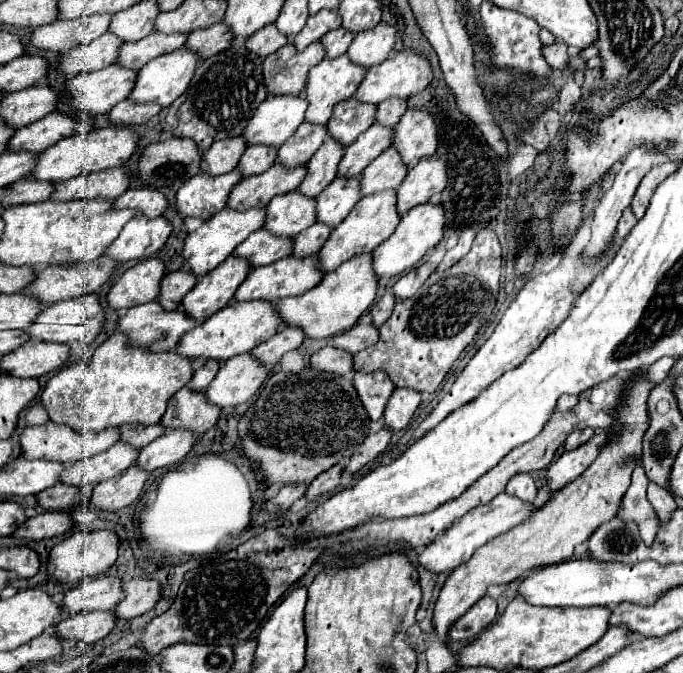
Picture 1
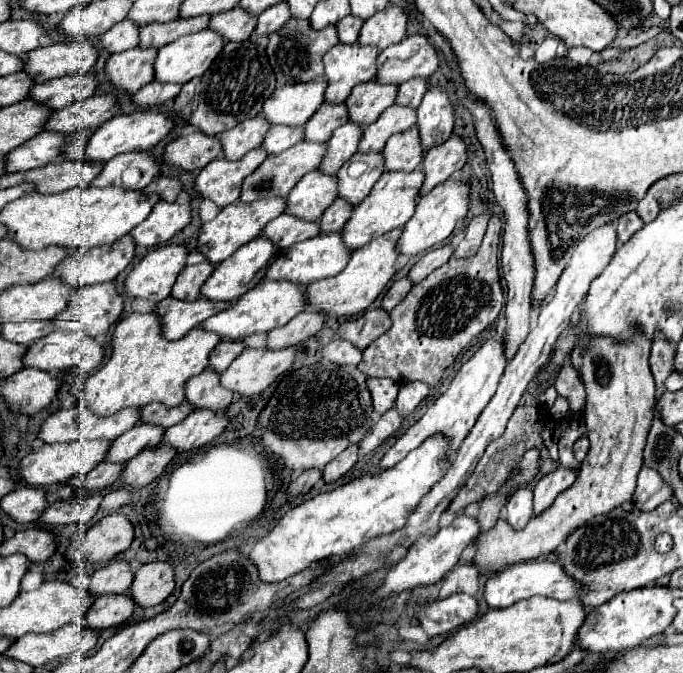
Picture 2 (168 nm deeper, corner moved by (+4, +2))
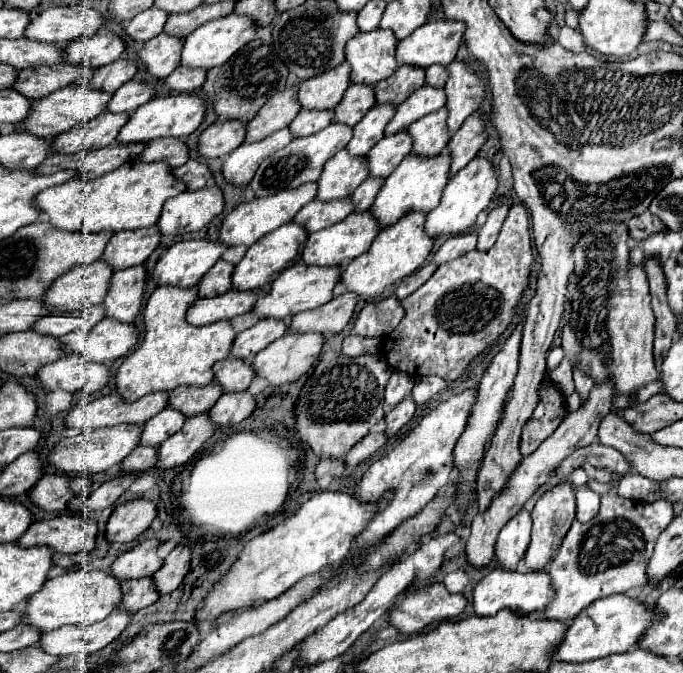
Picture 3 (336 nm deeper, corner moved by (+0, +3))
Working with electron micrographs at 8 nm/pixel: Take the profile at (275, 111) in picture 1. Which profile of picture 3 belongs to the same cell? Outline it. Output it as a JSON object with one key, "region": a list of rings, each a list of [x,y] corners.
{"region":[[[344,62],[342,66],[336,66],[326,74],[318,74],[310,80],[302,80],[296,86],[298,104],[306,110],[332,110],[342,100],[342,94],[350,84],[348,74],[350,74],[350,66],[346,66]]]}

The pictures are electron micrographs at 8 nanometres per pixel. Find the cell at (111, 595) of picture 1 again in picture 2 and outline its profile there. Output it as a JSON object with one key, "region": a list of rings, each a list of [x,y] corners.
{"region":[[[110,561],[92,575],[88,591],[98,597],[104,593],[126,593],[134,581],[134,565],[128,561]]]}

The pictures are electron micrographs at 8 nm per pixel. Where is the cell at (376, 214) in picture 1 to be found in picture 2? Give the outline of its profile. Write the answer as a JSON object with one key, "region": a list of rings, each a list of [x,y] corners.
{"region":[[[414,169],[412,173],[390,171],[390,175],[382,175],[376,181],[376,185],[372,187],[372,191],[368,193],[368,197],[354,207],[350,221],[342,229],[344,243],[350,249],[358,249],[358,247],[366,245],[368,241],[396,229],[396,227],[404,227],[416,211],[418,187],[422,187],[422,171],[420,169]]]}

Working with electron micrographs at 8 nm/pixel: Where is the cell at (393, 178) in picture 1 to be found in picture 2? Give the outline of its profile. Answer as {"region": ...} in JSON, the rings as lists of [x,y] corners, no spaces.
{"region":[[[418,125],[392,135],[386,143],[386,171],[414,171],[422,165],[422,155],[426,149],[422,147]]]}

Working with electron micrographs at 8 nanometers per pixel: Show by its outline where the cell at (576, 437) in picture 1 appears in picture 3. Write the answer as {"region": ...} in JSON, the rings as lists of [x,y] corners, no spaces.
{"region":[[[596,442],[596,444],[584,446],[584,448],[576,450],[574,454],[570,454],[562,462],[562,466],[556,470],[558,478],[566,478],[574,468],[582,466],[584,462],[588,462],[588,464],[592,464],[596,468],[606,468],[614,476],[624,476],[628,472],[628,468],[630,468],[630,464],[624,460],[624,456],[618,450]]]}

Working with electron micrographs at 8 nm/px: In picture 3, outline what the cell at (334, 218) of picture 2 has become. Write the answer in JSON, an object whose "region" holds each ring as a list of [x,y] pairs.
{"region":[[[366,178],[362,182],[362,186],[348,198],[352,202],[352,206],[354,206],[354,212],[358,212],[358,210],[364,212],[364,210],[368,210],[372,206],[382,182],[384,180],[380,180],[380,178]]]}

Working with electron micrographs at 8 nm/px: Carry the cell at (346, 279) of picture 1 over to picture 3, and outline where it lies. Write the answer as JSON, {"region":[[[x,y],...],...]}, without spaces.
{"region":[[[410,212],[410,214],[402,216],[396,224],[380,230],[376,240],[368,248],[368,252],[354,258],[350,264],[346,264],[342,268],[340,284],[344,284],[344,288],[348,292],[354,292],[362,302],[370,302],[370,300],[382,296],[382,292],[388,286],[392,286],[394,282],[406,278],[414,270],[418,270],[426,262],[426,258],[432,250],[432,244],[434,244],[434,240],[424,232],[424,214]]]}

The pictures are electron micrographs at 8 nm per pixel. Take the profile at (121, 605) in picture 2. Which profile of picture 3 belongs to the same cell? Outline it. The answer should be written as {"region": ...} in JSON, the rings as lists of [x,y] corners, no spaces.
{"region":[[[152,578],[120,582],[120,590],[122,590],[122,602],[118,608],[126,612],[138,612],[158,600],[158,592],[154,590]]]}

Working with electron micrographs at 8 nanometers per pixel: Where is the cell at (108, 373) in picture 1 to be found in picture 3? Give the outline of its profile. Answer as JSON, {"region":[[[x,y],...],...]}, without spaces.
{"region":[[[160,286],[152,292],[144,306],[144,334],[140,344],[124,358],[116,372],[116,392],[122,400],[134,402],[152,392],[170,392],[178,386],[208,386],[212,382],[212,366],[218,360],[228,358],[230,346],[236,338],[228,320],[190,326],[184,316],[190,302],[198,298],[196,288]]]}

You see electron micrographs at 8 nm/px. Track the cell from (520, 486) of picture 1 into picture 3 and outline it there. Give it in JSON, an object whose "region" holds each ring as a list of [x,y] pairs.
{"region":[[[518,510],[518,514],[502,528],[496,542],[496,558],[504,570],[516,570],[520,556],[526,552],[530,542],[530,512]]]}

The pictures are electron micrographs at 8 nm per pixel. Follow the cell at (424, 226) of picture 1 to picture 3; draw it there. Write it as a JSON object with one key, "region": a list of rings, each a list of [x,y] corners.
{"region":[[[474,158],[466,168],[458,170],[446,184],[440,204],[430,210],[426,214],[426,234],[430,238],[438,238],[438,236],[452,236],[452,234],[460,234],[466,232],[474,222],[476,216],[490,204],[494,192],[496,192],[496,172],[492,168],[492,162],[484,160],[484,158]]]}

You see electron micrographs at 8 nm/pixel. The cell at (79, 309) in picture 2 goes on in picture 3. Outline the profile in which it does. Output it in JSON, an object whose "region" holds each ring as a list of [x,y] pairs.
{"region":[[[132,266],[126,270],[114,272],[108,294],[102,304],[106,318],[130,324],[140,310],[142,296],[144,296],[144,268],[142,266]]]}

